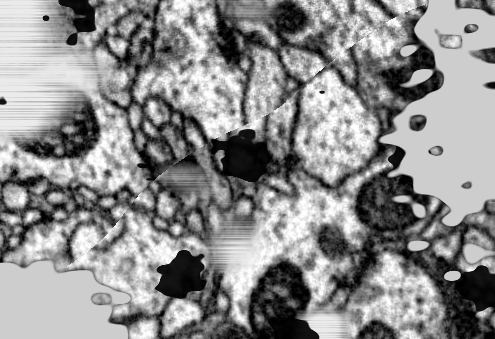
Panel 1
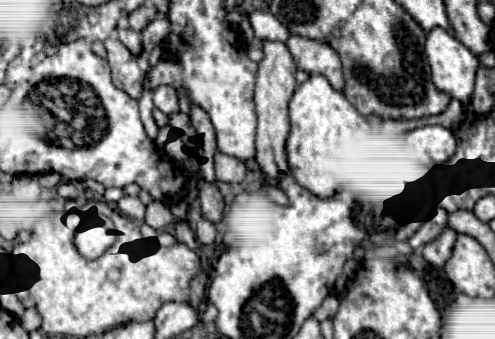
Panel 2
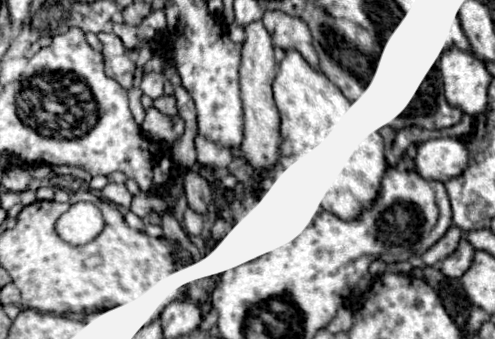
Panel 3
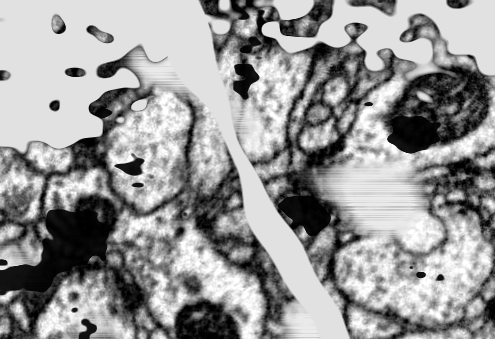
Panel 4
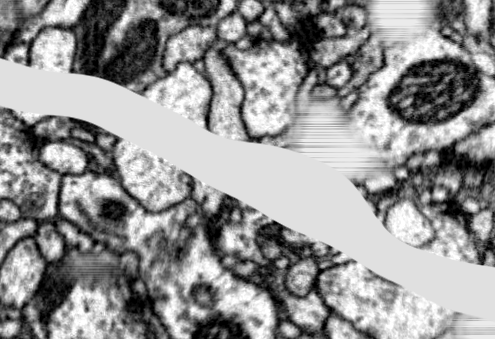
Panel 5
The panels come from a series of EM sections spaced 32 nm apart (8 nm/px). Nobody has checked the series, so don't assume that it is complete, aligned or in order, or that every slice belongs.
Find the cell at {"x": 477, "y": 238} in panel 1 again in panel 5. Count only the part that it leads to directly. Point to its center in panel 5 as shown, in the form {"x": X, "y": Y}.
{"x": 18, "y": 279}

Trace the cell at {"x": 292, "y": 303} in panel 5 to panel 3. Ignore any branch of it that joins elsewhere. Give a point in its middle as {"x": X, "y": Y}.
{"x": 178, "y": 319}

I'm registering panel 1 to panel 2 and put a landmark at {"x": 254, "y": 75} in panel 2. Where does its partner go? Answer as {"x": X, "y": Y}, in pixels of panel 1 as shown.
{"x": 244, "y": 83}

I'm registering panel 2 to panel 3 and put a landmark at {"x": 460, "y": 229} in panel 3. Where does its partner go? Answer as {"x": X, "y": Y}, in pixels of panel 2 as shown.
{"x": 443, "y": 212}

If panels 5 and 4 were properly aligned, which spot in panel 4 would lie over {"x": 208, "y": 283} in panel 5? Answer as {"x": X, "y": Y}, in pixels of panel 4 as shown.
{"x": 197, "y": 270}

